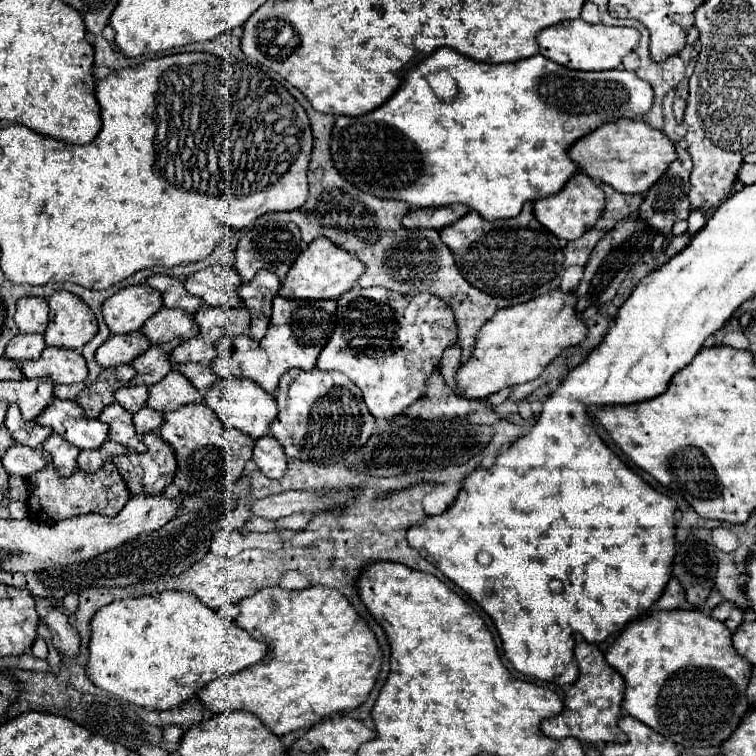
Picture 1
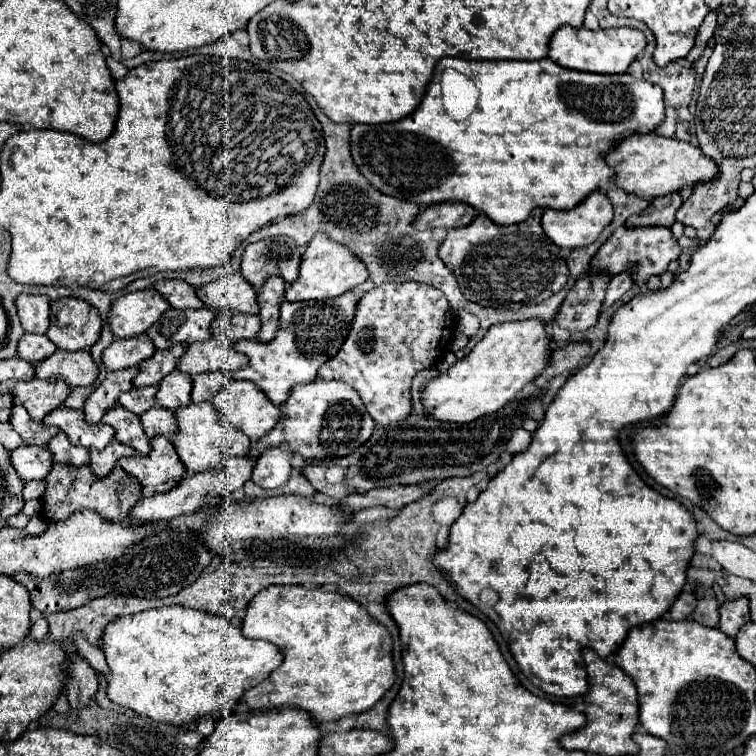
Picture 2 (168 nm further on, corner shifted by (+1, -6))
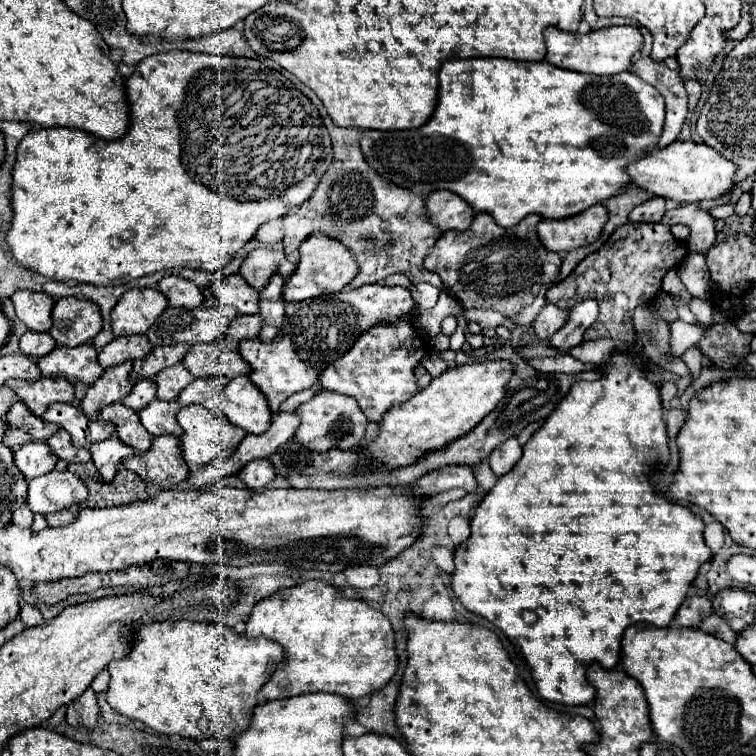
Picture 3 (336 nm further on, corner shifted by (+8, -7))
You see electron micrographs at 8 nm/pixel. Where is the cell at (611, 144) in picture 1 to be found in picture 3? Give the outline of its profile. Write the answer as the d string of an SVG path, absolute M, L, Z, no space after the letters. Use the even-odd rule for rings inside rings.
M677 140L677 142L669 144L667 148L653 150L639 162L631 164L627 168L627 172L633 180L633 184L641 186L643 190L647 190L655 196L671 198L679 204L693 204L693 202L701 202L701 200L715 200L715 198L731 192L735 188L737 168L731 160L727 160L725 156L721 156L707 144Z

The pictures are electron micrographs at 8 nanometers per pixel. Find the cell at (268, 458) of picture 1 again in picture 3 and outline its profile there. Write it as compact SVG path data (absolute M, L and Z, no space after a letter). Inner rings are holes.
M261 458L261 460L255 460L255 462L249 462L247 466L243 466L239 472L237 472L237 478L243 480L251 490L259 490L263 488L265 484L269 484L273 478L275 478L275 468L271 466L269 460Z

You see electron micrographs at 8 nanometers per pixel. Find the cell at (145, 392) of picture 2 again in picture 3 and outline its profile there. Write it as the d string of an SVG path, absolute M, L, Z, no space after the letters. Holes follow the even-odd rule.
M147 378L147 380L139 380L139 382L133 386L131 394L123 398L123 404L129 406L131 410L139 412L139 410L143 410L151 400L155 400L155 396L157 396L157 384L155 384L153 378Z

